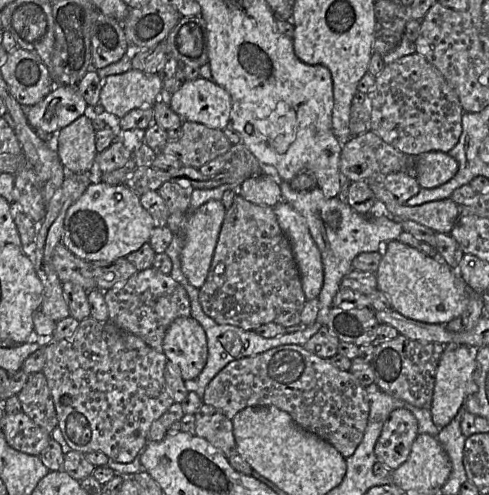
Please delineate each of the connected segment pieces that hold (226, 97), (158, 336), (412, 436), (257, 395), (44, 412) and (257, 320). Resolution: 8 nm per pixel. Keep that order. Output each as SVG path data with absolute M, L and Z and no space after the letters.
M201 77L186 80L172 94L163 88L159 101L167 103L185 121L218 130L225 129L230 123L232 100L229 93L215 82Z
M154 268L137 271L129 279L104 291L109 321L128 331L159 353L163 353L163 339L169 325L179 317L191 316L186 289L169 274Z
M397 408L384 422L375 445L378 462L390 469L396 469L409 457L418 432L415 416L406 408Z
M294 344L278 346L254 356L231 361L208 383L201 401L215 407L230 420L247 407L275 406L287 412L301 428L333 445L344 458L351 456L362 441L370 411L367 392L351 372L340 370L329 359L321 358Z
M42 371L30 375L17 397L21 403L21 411L50 434L57 426L58 418L47 379Z
M236 193L232 205L226 209L211 266L198 297L204 313L218 324L255 330L271 322L286 328L301 323L301 312L307 299L290 241L281 229L273 207L256 205Z

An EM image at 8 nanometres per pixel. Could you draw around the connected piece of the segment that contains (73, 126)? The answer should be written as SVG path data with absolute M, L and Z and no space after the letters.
M85 115L55 133L55 148L66 170L90 171L97 156L95 133L91 120Z

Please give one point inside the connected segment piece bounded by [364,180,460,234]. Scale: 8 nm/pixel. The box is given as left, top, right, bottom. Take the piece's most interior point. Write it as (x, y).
(440, 216)

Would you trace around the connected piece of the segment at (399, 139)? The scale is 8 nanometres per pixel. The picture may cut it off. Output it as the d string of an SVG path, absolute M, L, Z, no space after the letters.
M415 53L386 64L375 77L372 90L366 94L371 106L371 130L395 149L418 156L425 152L448 153L458 143L464 110L452 86L422 55Z

